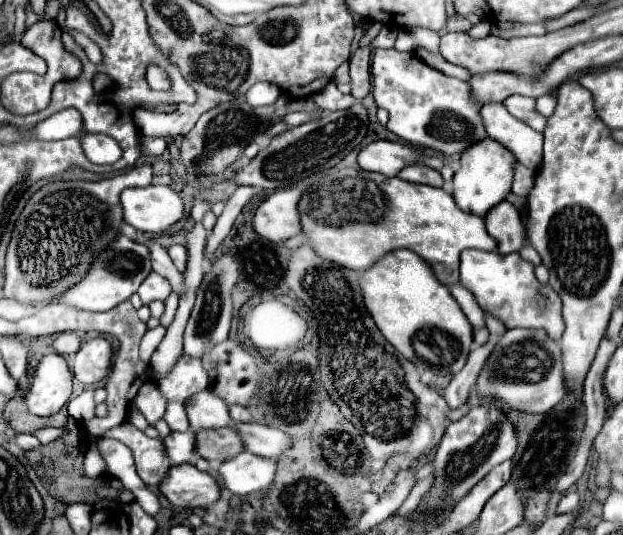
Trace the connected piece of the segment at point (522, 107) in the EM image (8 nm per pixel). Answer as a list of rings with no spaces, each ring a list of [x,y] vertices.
[[[511,96],[503,100],[503,106],[519,120],[527,122],[533,130],[543,132],[545,130],[545,118],[541,114],[535,112],[535,98],[527,98],[527,96]]]

